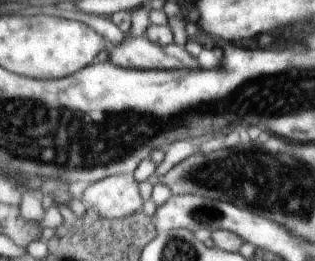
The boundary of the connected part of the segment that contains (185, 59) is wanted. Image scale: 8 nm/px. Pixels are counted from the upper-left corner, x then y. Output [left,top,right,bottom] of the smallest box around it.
[110,33,200,70]

